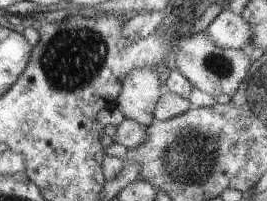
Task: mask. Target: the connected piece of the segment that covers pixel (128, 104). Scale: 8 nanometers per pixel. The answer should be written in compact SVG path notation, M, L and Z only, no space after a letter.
M137 68L131 70L123 80L121 93L117 96L116 107L125 115L125 119L134 119L143 125L150 126L154 121L154 111L162 96L162 84L153 68Z

